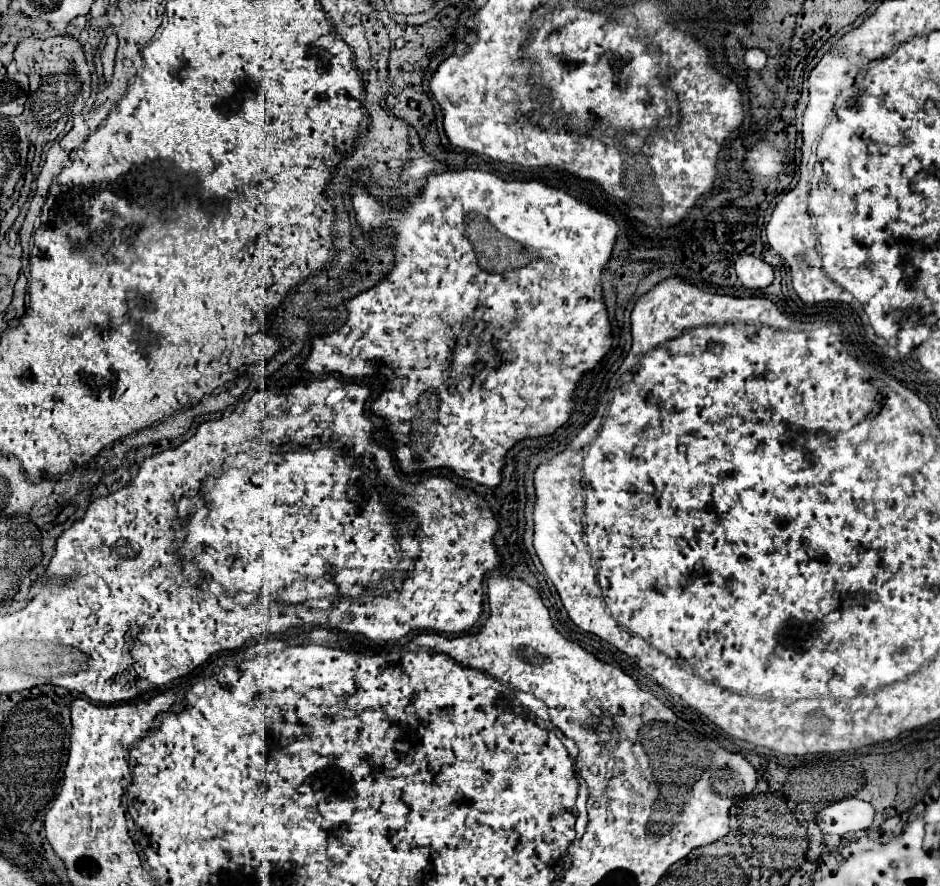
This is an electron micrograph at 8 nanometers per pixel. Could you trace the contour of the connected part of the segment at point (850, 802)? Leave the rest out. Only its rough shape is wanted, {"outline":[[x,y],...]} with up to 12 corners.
{"outline":[[845,798],[817,814],[829,834],[867,830],[875,808]]}

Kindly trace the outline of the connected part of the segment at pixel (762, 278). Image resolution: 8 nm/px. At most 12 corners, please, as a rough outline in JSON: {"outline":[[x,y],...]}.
{"outline":[[741,256],[735,272],[749,290],[773,282],[771,266],[753,256]]}

